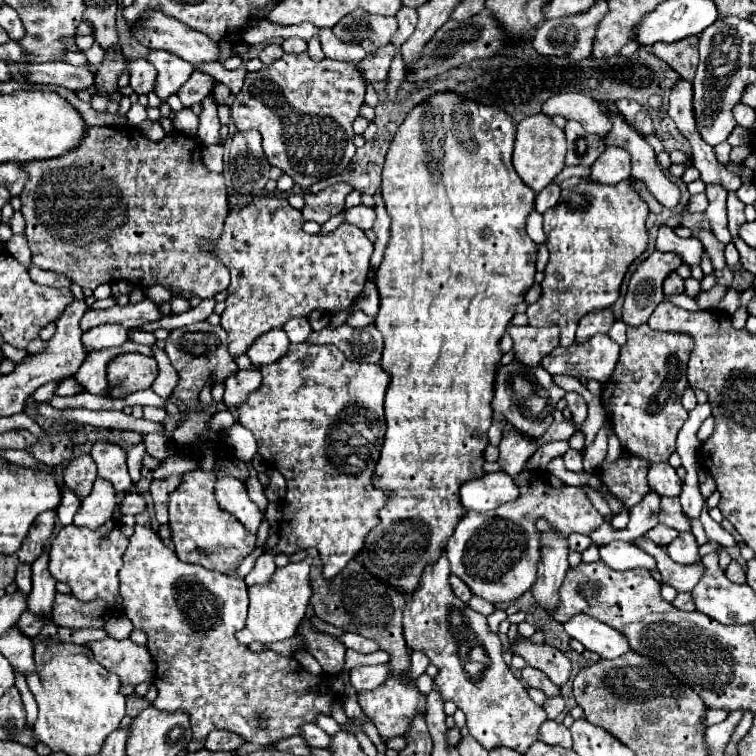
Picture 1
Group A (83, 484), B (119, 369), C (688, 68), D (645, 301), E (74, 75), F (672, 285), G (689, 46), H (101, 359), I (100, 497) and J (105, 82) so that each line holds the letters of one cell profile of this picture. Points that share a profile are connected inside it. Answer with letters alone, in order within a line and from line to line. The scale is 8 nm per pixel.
A
B
C G
D
E
F
H
I
J

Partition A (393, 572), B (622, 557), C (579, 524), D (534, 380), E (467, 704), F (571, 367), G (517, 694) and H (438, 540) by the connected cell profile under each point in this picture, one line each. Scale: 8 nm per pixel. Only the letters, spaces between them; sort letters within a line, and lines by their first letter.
A H
B
C
D
E G
F

